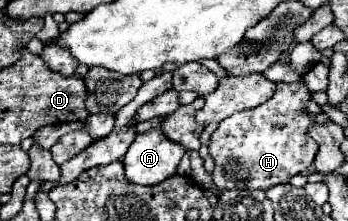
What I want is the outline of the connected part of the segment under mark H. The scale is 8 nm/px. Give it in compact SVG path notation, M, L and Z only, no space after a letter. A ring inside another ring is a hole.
M299 78L293 84L279 82L275 94L261 106L239 112L229 116L227 120L219 122L219 128L213 132L211 142L209 142L209 152L215 160L215 170L213 170L213 182L219 190L229 190L229 188L271 188L275 184L285 184L289 182L291 176L305 172L317 154L319 144L311 138L309 128L315 126L315 120L309 116L309 98L311 92L305 84L303 78Z

